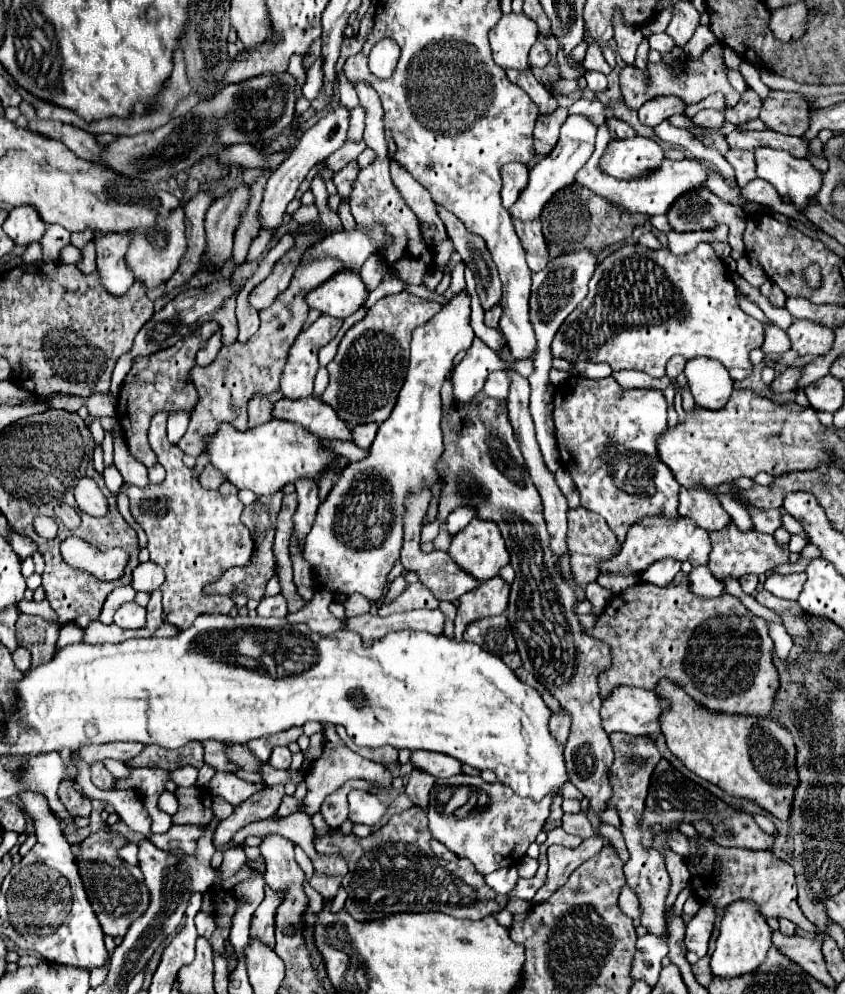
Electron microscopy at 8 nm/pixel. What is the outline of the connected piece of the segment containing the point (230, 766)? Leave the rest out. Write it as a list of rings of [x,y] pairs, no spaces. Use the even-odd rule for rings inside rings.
[[[206,741],[204,745],[204,759],[210,763],[216,771],[226,771],[226,773],[236,773],[236,763],[228,757],[226,745],[220,741]]]

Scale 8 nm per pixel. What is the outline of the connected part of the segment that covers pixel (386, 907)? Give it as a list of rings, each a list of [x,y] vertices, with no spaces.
[[[410,807],[398,815],[392,815],[392,819],[380,831],[370,833],[368,837],[356,837],[352,833],[342,835],[342,831],[336,829],[334,835],[330,837],[330,851],[334,851],[334,855],[342,855],[348,863],[348,873],[346,873],[348,899],[344,911],[350,913],[356,921],[366,923],[398,913],[446,913],[458,919],[484,919],[488,915],[506,909],[508,897],[492,891],[484,883],[484,877],[474,873],[470,861],[458,859],[454,863],[446,863],[444,859],[430,853],[430,839],[432,835],[428,831],[426,811],[418,807]]]

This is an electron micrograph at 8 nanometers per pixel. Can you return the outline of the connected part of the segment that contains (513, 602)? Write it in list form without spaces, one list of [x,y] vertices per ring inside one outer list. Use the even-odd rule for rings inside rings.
[[[480,391],[468,405],[454,403],[442,417],[442,431],[444,453],[436,463],[436,471],[446,485],[440,495],[436,521],[422,527],[421,543],[432,542],[438,525],[456,507],[472,507],[476,519],[494,521],[500,527],[510,553],[510,565],[516,571],[506,617],[518,643],[522,667],[560,701],[562,709],[572,715],[572,729],[564,751],[566,767],[572,785],[580,789],[580,793],[590,801],[590,809],[600,817],[612,797],[608,773],[614,753],[600,723],[598,695],[598,673],[608,669],[610,649],[606,649],[602,641],[586,637],[576,621],[576,597],[572,587],[564,583],[556,557],[550,553],[542,501],[530,481],[530,473],[526,471],[524,457],[508,421],[506,401],[492,399]]]

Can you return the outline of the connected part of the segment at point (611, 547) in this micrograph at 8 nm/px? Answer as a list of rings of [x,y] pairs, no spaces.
[[[570,509],[568,511],[568,549],[570,549],[570,571],[572,571],[572,581],[586,589],[588,583],[592,583],[598,577],[598,563],[601,559],[611,559],[616,556],[621,549],[620,543],[616,541],[614,533],[610,533],[606,521],[598,517],[596,513],[590,513],[588,509]]]

